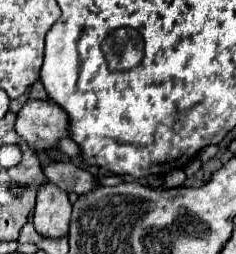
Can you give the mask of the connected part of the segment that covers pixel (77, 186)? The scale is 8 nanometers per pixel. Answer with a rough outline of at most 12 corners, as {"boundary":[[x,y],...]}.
{"boundary":[[52,162],[42,172],[64,192],[86,194],[96,178],[68,162]]}

